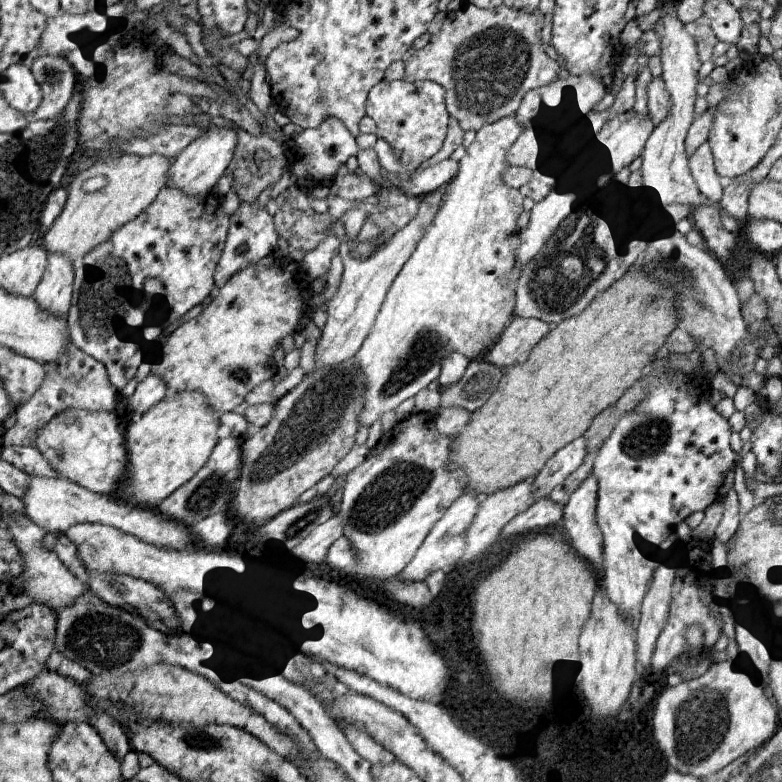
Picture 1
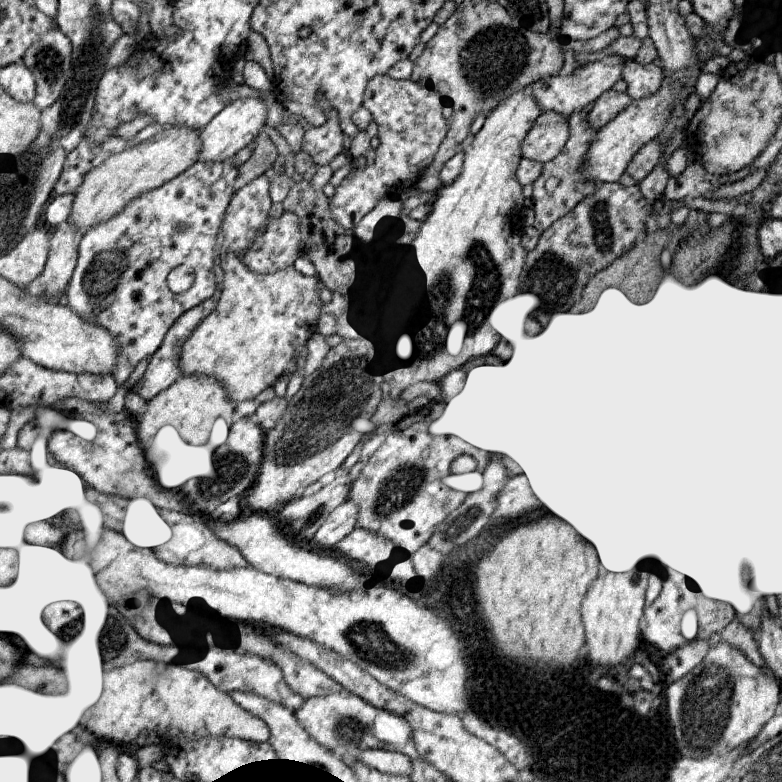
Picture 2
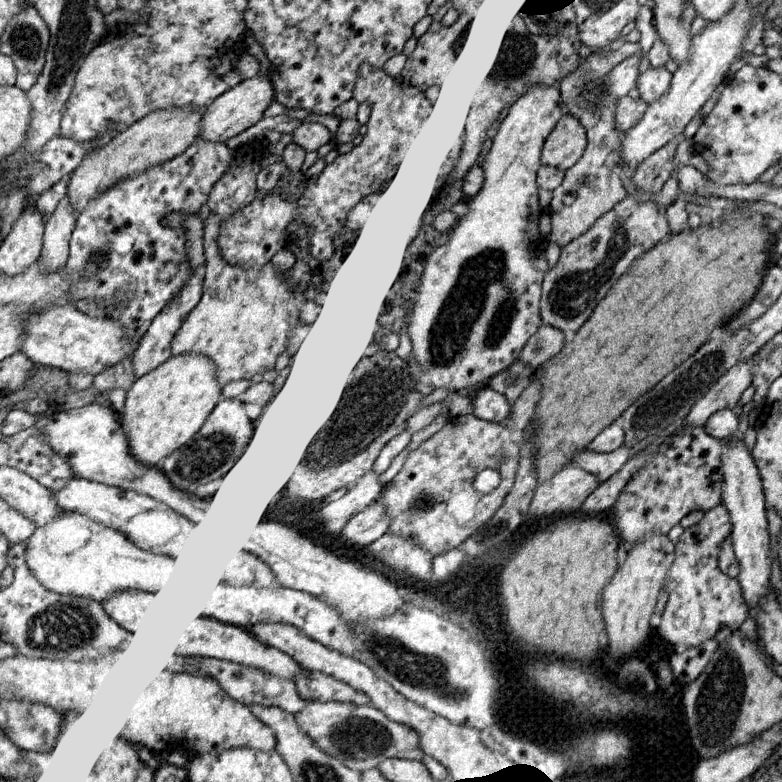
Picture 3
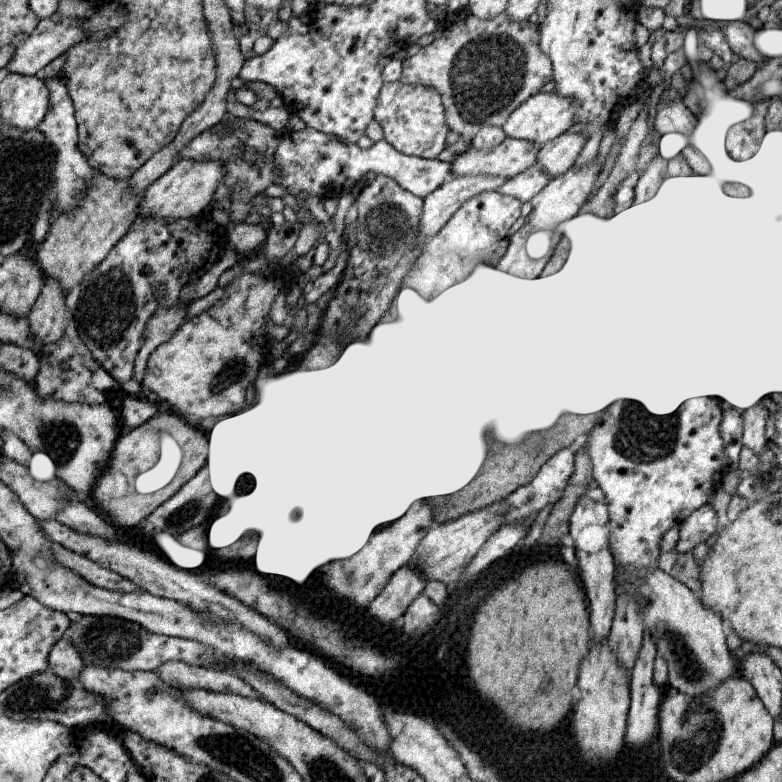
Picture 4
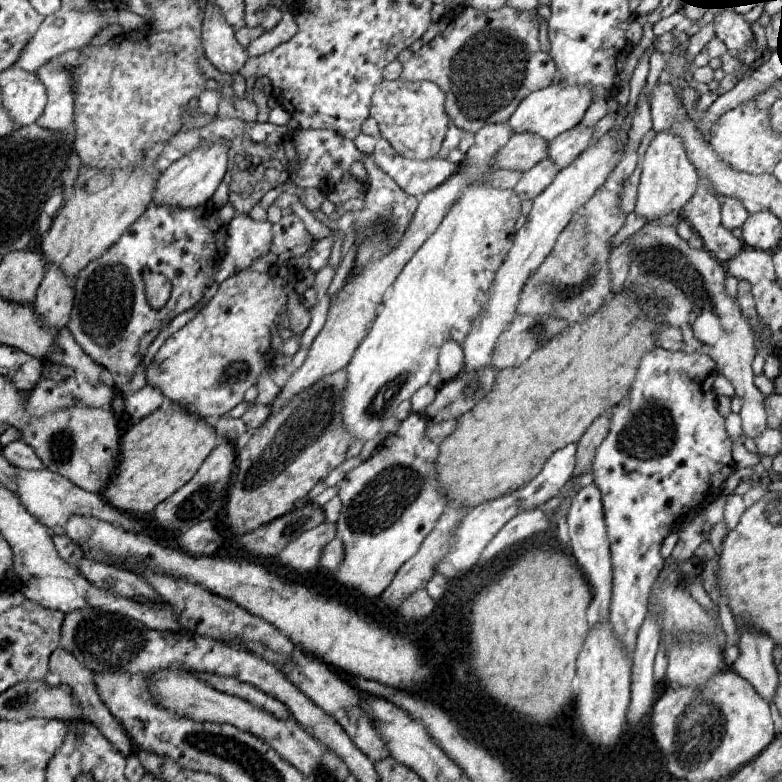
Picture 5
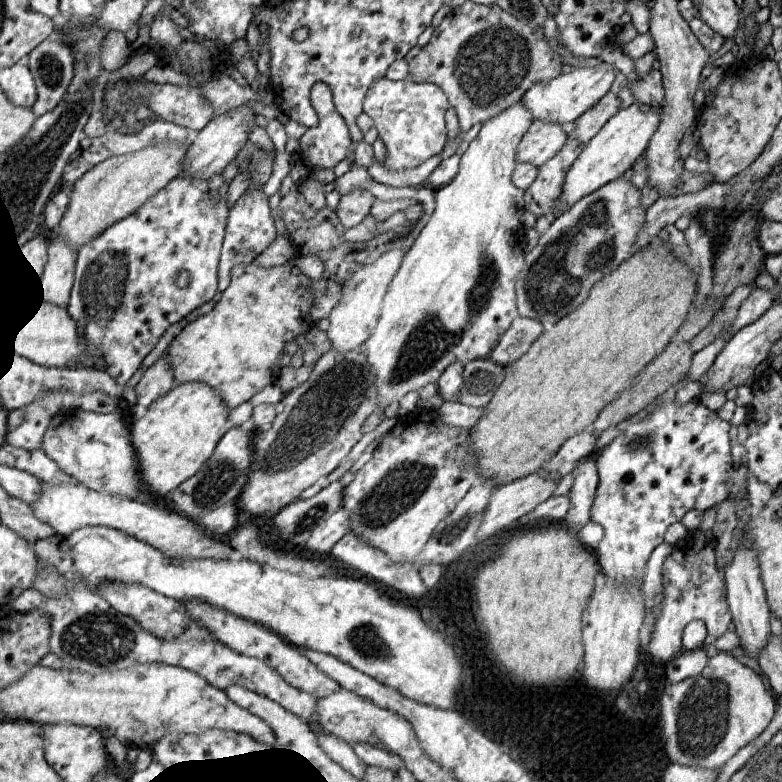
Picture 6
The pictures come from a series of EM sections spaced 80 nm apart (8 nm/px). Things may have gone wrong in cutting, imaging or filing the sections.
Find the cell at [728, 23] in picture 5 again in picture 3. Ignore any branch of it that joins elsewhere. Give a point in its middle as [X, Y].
[712, 0]

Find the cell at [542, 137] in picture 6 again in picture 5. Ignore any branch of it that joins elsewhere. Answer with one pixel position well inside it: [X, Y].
[524, 151]

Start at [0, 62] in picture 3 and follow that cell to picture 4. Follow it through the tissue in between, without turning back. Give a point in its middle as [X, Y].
[24, 100]

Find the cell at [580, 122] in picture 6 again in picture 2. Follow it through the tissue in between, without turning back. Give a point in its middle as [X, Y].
[611, 104]

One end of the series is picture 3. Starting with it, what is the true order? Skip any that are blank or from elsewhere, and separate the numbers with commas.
3, 2, 6, 1, 5, 4

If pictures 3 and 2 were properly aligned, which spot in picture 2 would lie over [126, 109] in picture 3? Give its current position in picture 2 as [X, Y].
[143, 118]

